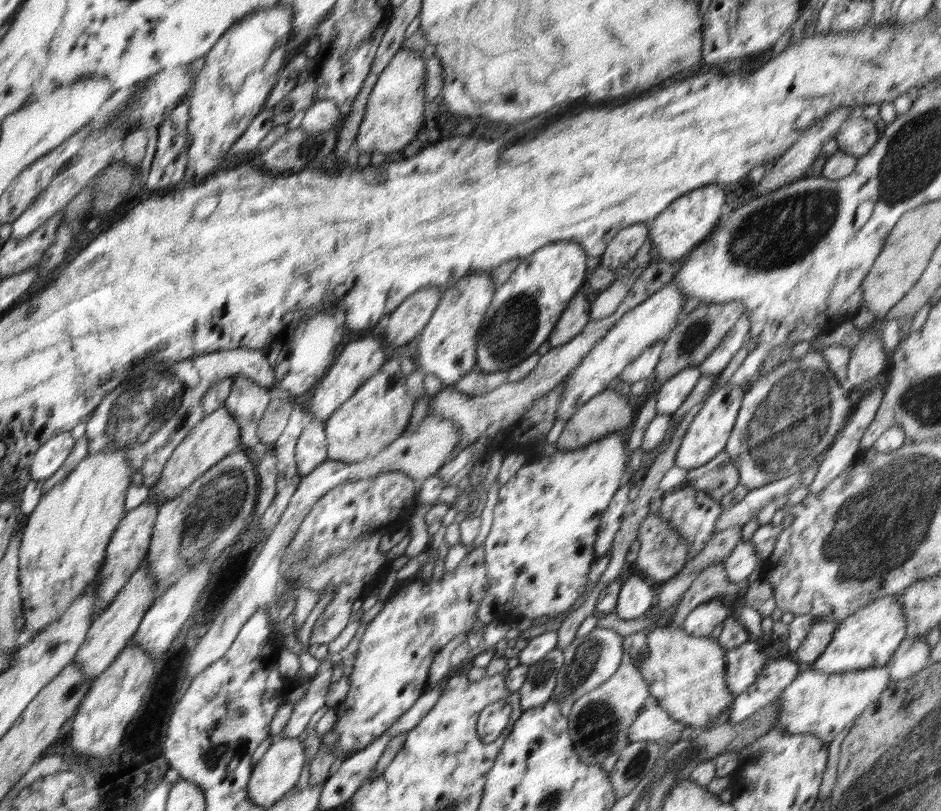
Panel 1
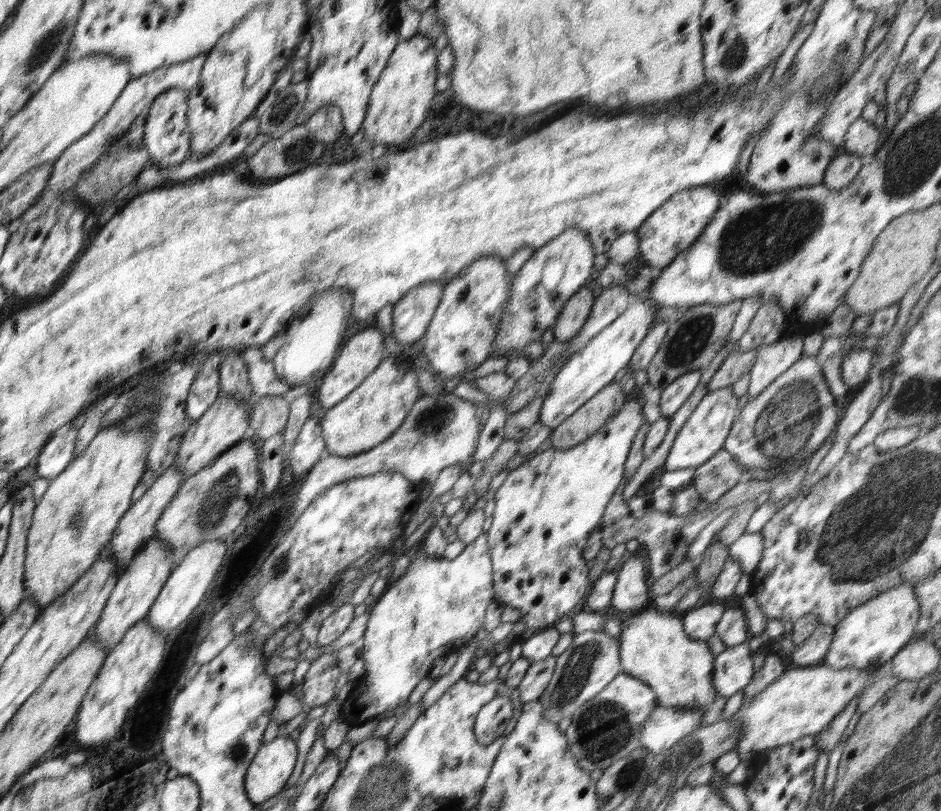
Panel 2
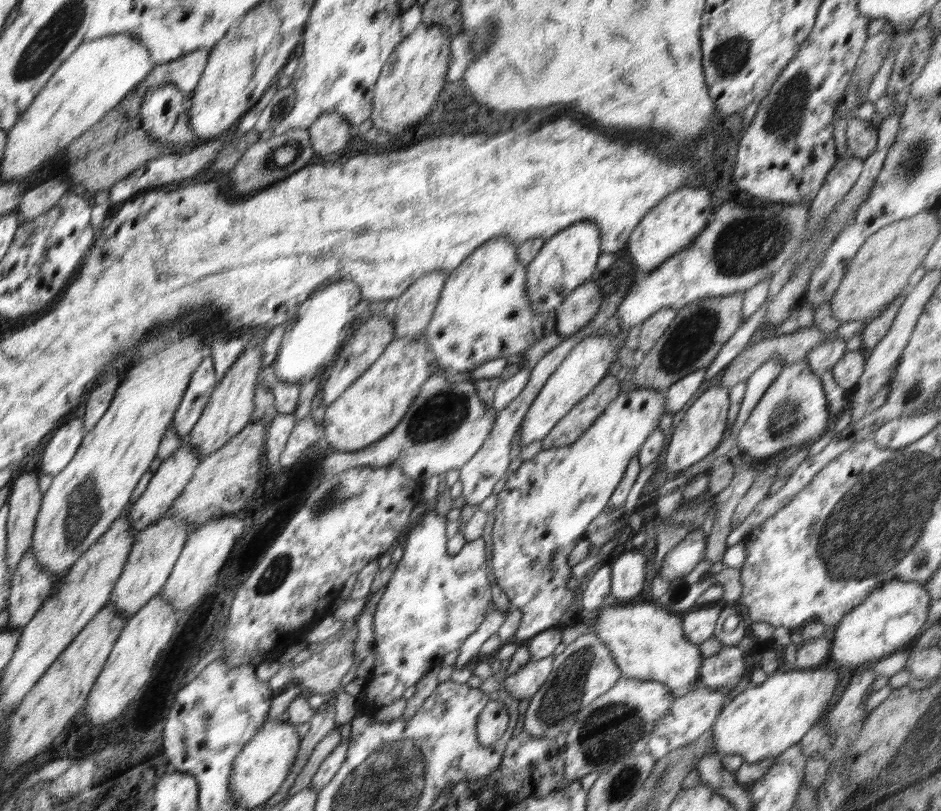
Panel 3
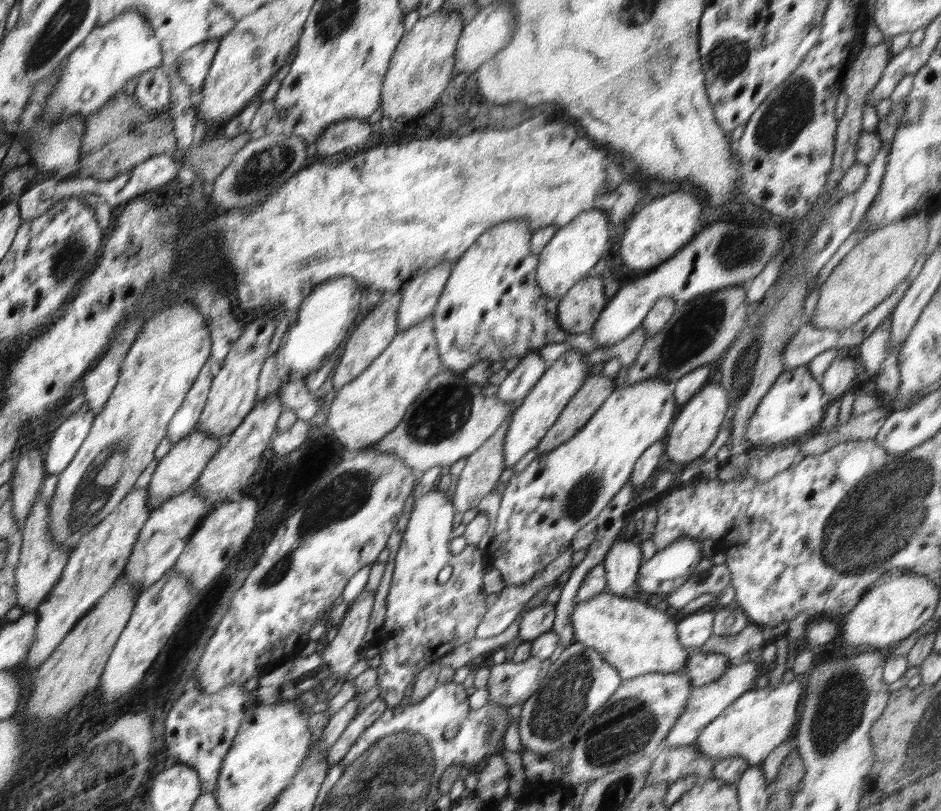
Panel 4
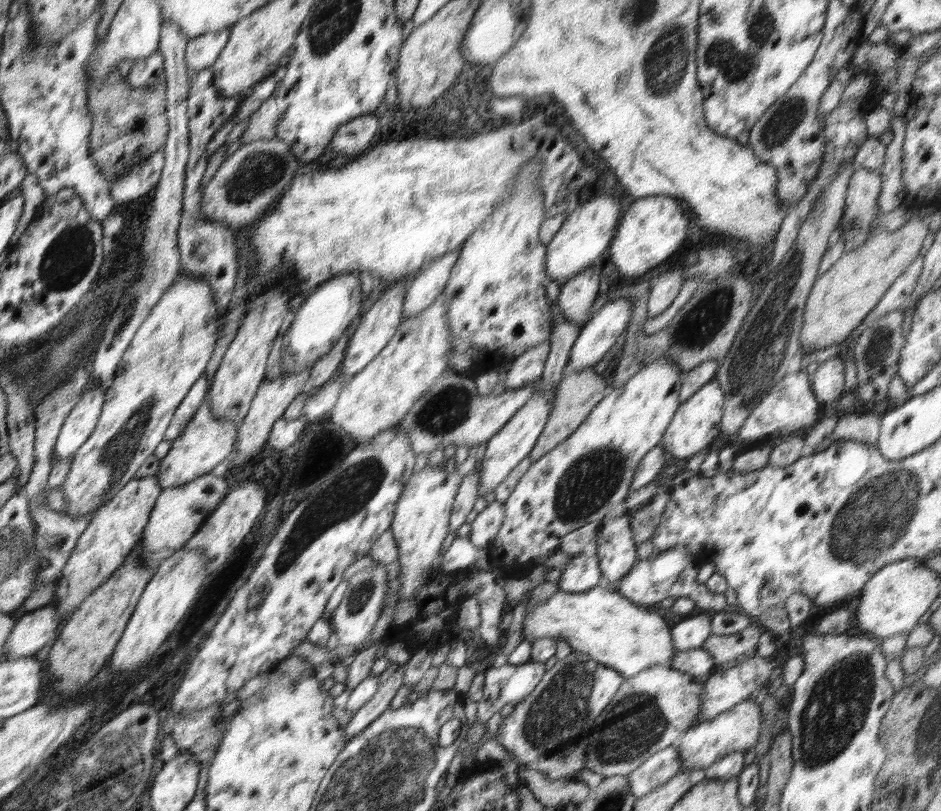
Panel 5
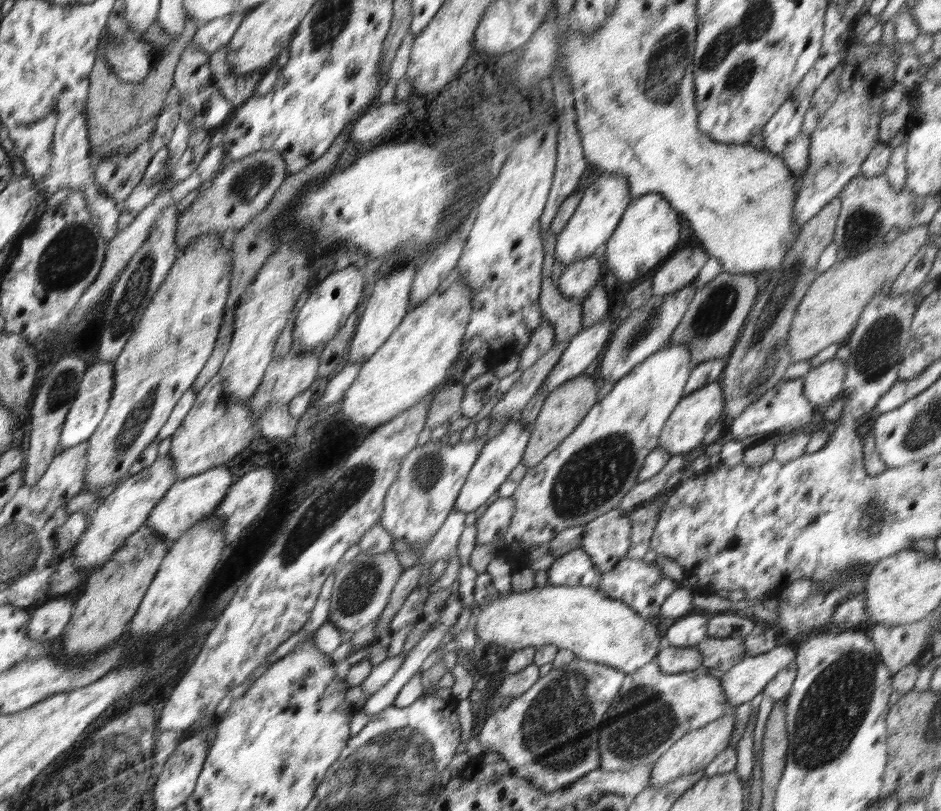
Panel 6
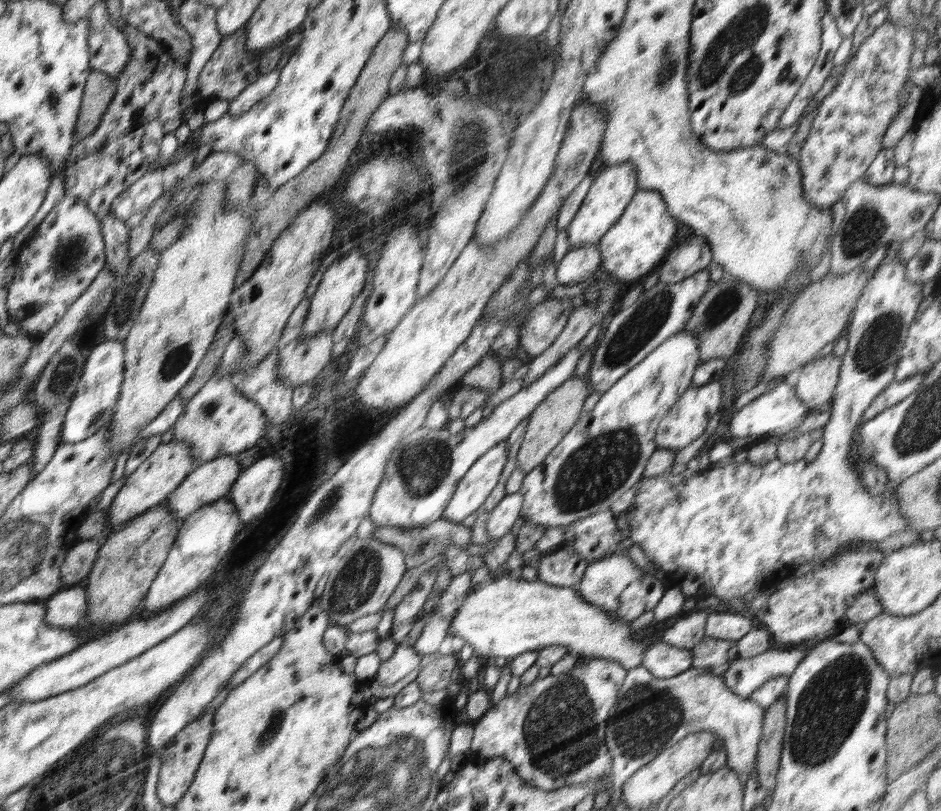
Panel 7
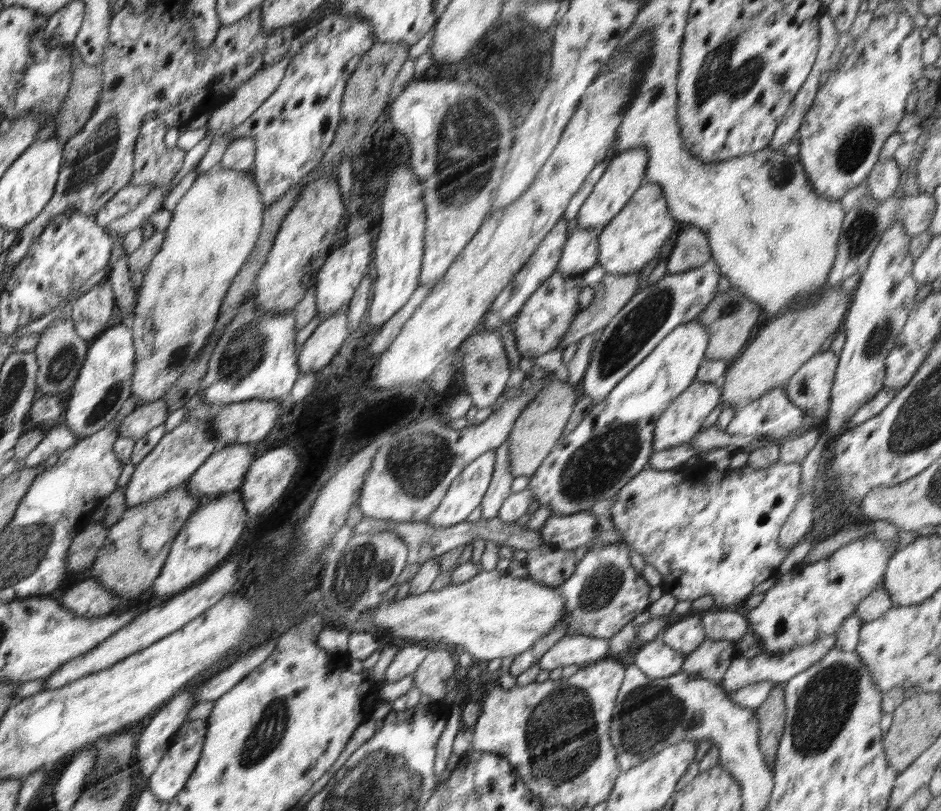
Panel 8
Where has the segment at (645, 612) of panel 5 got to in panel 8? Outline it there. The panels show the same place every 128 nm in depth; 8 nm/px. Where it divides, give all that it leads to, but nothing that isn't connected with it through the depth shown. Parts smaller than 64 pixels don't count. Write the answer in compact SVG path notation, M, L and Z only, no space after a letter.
M483 570L457 585L449 582L438 590L407 595L401 600L384 598L373 608L372 616L373 623L384 628L396 642L410 640L416 644L426 638L438 640L450 648L460 645L476 662L489 662L532 648L532 644L556 625L567 623L567 608L556 587L530 578L502 575L496 570Z

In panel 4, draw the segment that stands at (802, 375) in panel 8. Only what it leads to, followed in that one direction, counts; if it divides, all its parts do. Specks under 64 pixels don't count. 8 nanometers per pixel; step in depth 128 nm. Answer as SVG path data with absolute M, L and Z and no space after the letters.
M846 356L843 359L834 359L831 365L825 370L824 375L819 378L823 387L823 394L826 397L841 395L846 386L854 381L856 367L857 362L851 357Z

